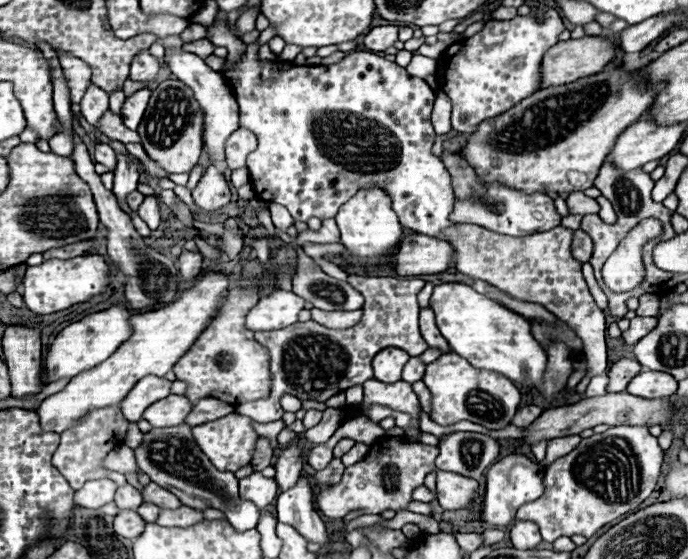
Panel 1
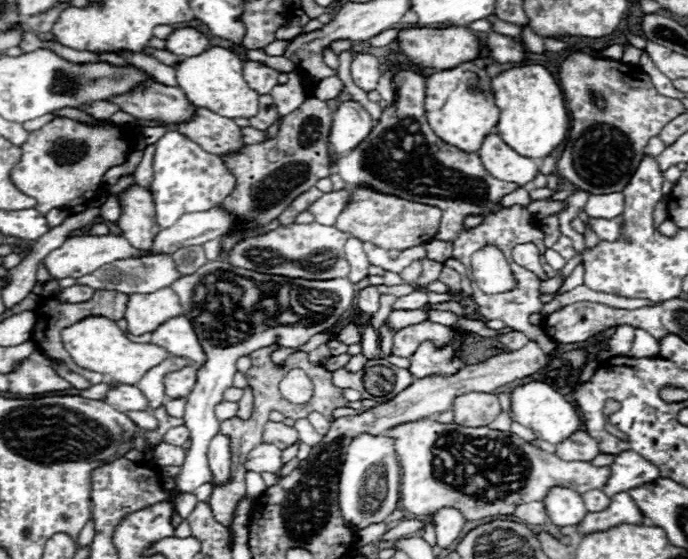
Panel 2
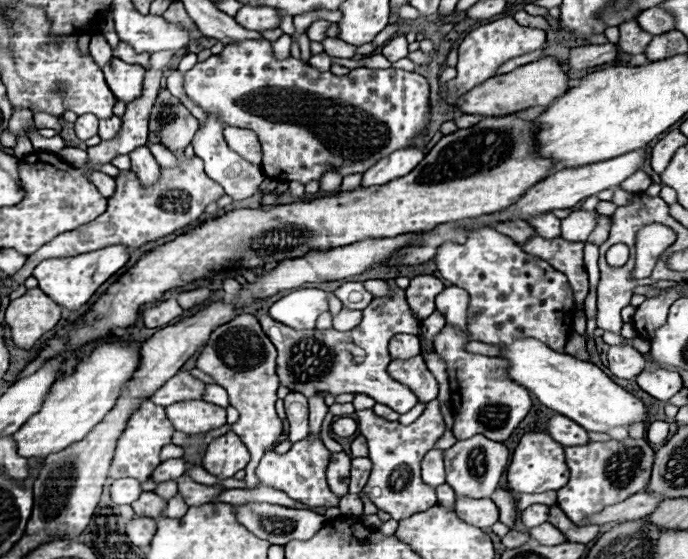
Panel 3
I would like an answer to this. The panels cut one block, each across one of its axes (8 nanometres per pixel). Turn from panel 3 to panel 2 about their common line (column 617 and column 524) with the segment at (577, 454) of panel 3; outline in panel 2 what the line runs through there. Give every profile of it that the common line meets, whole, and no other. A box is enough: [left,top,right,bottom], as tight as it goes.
[386,420,610,520]

